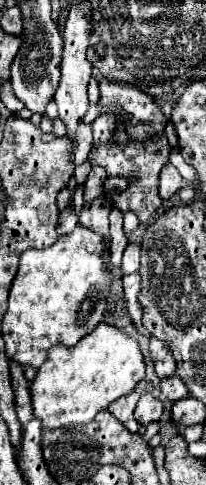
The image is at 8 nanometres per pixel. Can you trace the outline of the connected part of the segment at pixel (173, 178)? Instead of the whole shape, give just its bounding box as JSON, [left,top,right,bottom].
[159,164,183,200]

